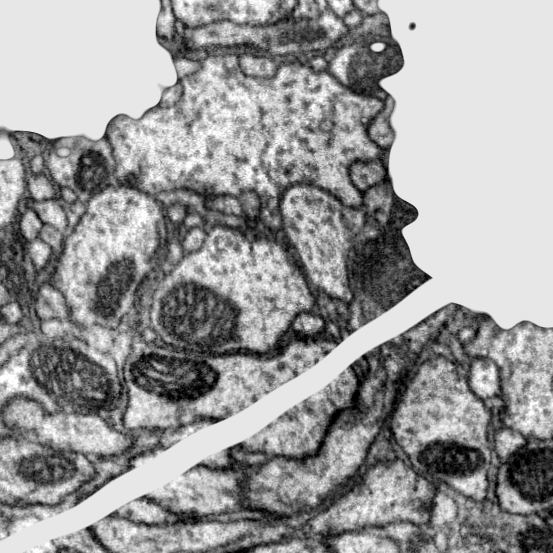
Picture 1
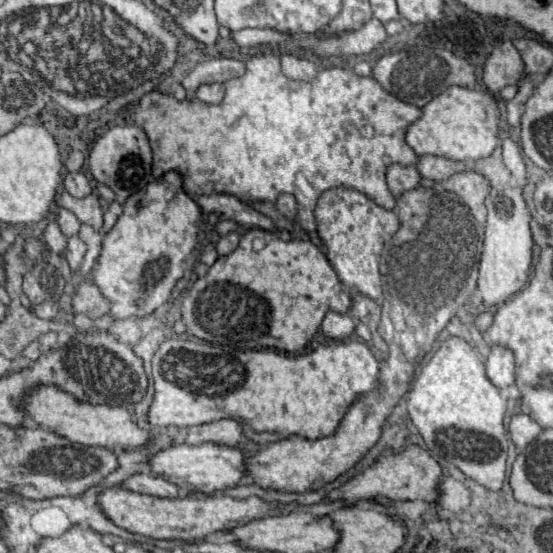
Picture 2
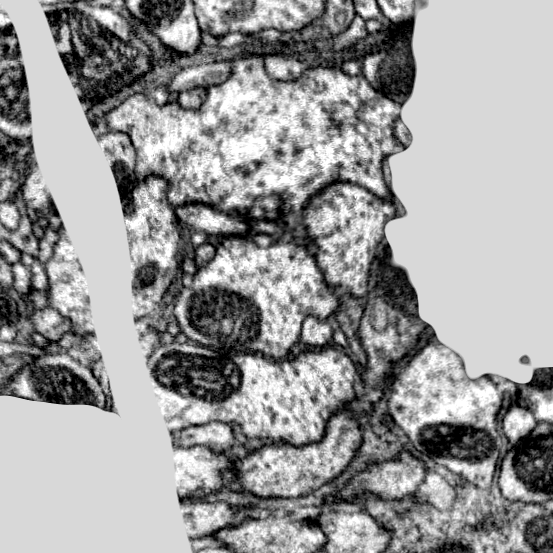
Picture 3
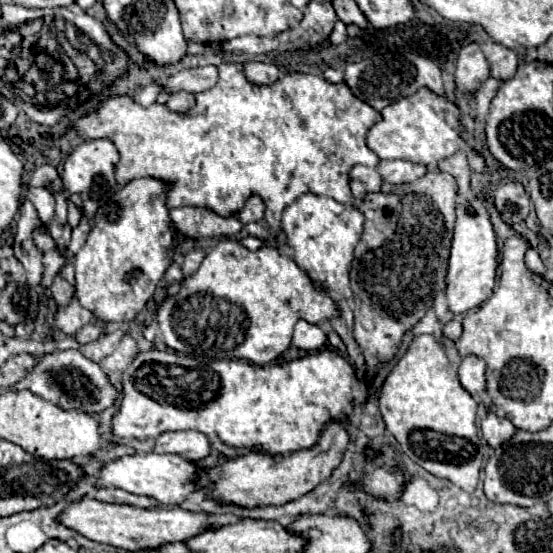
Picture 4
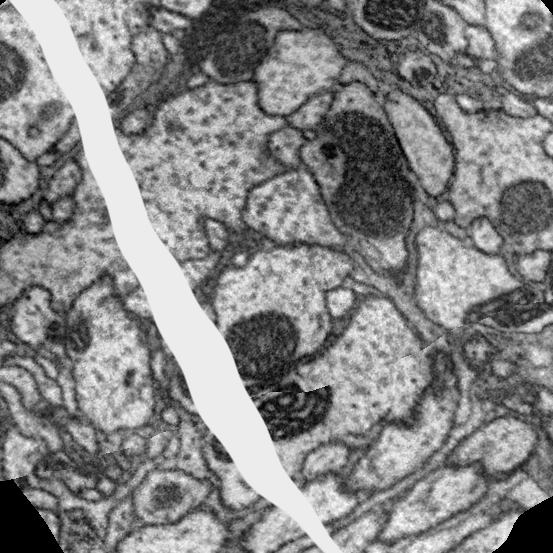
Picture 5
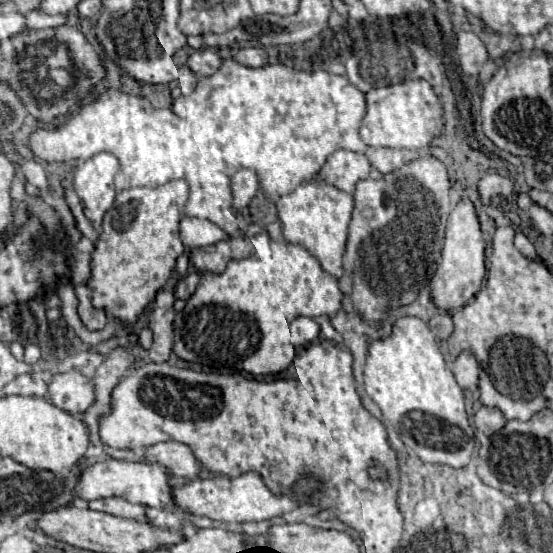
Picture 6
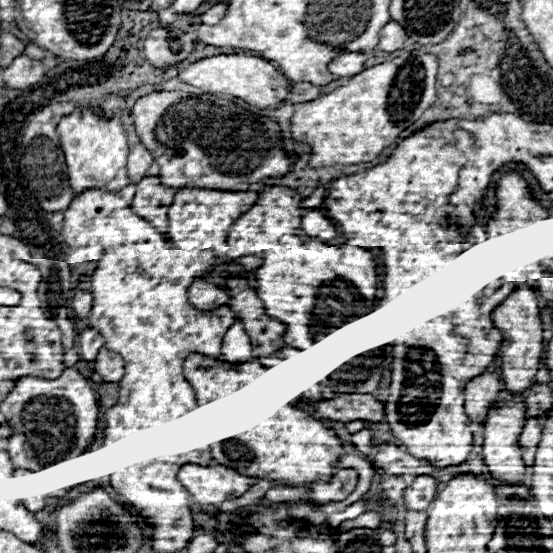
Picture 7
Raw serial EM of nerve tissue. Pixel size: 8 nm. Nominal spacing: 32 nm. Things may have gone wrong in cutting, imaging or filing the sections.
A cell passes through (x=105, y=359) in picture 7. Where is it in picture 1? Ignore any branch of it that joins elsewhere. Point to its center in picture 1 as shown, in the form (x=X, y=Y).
(x=170, y=94)

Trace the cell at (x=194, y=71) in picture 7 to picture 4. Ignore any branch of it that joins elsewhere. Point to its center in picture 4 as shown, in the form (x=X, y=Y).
(x=471, y=274)

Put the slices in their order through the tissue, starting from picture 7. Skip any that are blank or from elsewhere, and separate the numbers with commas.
7, 6, 5, 4, 3, 2, 1

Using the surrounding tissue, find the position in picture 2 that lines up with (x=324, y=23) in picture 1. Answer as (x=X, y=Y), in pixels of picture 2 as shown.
(x=368, y=30)

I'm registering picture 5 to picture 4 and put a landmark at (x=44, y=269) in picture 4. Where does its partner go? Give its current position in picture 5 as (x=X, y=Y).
(x=56, y=429)

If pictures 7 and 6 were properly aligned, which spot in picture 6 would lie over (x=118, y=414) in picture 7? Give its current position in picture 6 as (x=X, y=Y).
(x=143, y=106)

